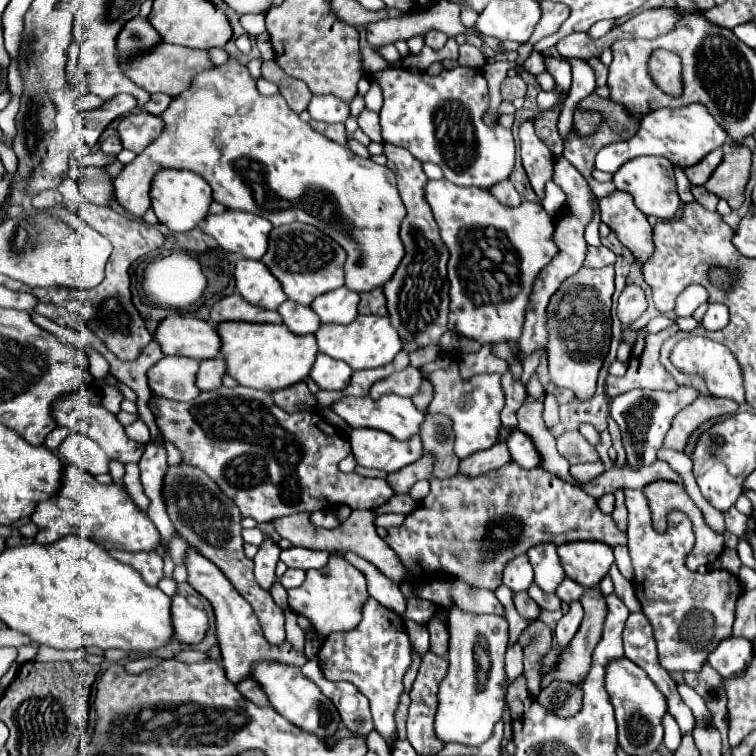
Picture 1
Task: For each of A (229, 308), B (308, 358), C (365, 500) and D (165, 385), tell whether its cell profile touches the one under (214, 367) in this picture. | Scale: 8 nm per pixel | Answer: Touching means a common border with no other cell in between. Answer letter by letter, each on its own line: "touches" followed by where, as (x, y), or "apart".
A: apart
B: touches (224, 362)
C: touches (211, 390)
D: touches (195, 377)

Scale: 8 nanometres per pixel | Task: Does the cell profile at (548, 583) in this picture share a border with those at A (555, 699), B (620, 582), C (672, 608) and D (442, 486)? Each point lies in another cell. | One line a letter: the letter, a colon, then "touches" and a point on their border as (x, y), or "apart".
A: apart
B: apart
C: apart
D: touches (542, 543)

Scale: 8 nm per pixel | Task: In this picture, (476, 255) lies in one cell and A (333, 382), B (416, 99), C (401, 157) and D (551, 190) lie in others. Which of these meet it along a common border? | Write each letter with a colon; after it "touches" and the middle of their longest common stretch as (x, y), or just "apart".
A: apart
B: touches (464, 186)
C: touches (447, 249)
D: touches (545, 210)

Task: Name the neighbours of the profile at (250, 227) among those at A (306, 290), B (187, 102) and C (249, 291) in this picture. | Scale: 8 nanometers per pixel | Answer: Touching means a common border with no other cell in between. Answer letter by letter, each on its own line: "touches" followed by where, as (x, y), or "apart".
A: touches (267, 242)
B: touches (252, 213)
C: touches (250, 258)

